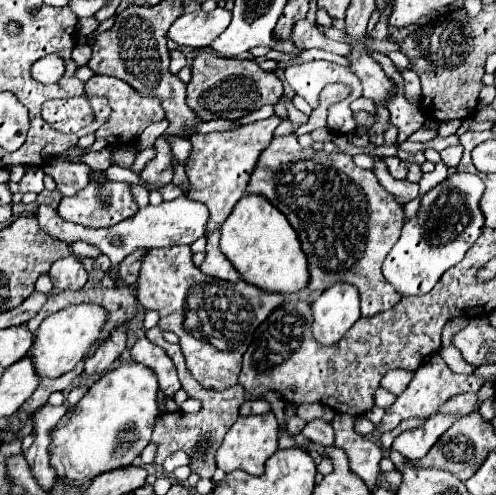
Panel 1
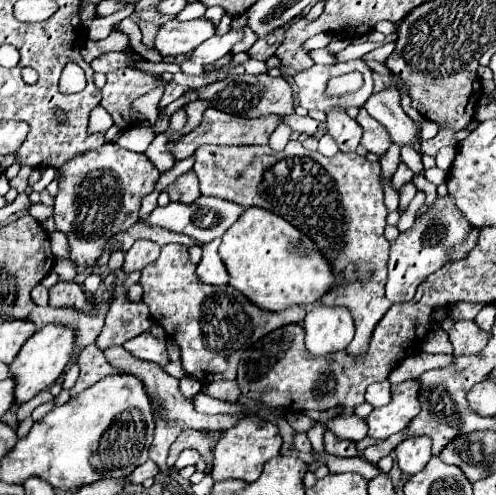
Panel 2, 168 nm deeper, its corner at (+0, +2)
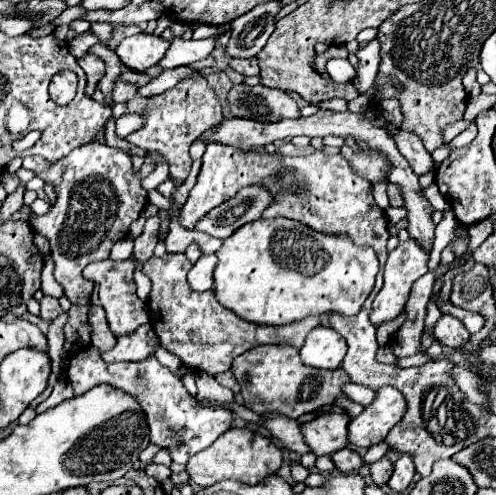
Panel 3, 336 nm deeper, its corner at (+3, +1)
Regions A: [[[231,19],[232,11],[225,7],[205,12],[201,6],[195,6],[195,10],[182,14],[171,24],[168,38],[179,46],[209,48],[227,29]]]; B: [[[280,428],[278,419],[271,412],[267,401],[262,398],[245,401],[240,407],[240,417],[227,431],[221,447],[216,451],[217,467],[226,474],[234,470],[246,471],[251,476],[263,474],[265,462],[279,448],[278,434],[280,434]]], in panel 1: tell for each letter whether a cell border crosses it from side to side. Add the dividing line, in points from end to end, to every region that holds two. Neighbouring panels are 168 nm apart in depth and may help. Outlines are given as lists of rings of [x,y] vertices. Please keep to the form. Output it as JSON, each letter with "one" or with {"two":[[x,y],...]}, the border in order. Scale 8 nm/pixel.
{"A":"one","B":{"two":[[270,411],[252,415],[240,415]]}}

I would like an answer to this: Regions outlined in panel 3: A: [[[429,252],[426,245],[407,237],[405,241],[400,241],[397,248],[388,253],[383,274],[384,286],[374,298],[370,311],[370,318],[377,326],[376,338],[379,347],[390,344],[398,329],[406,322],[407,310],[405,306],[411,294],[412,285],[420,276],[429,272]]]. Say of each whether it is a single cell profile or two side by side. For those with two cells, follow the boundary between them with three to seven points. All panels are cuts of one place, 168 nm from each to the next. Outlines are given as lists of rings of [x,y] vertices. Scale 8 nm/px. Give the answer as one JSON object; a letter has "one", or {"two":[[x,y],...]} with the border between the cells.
{"A":{"two":[[404,308],[393,318],[382,321],[377,326]]}}

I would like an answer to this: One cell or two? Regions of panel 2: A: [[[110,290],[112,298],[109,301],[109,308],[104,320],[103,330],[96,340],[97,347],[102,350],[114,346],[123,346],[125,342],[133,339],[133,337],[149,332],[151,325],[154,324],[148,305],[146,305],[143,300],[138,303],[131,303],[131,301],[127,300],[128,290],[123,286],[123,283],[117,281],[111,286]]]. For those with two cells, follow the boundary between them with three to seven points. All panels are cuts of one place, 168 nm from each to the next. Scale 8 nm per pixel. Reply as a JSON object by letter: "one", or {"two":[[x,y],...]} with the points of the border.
{"A":"one"}

